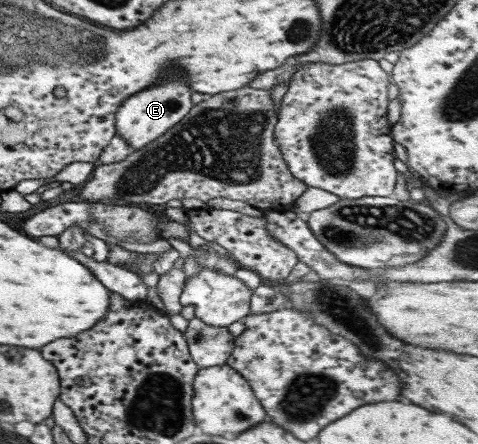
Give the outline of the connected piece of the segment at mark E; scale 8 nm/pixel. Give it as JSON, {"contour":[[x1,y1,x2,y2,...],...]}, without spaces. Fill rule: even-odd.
{"contour":[[168,73,166,79,156,83,152,87,145,87,135,94,123,99,117,107,115,113,115,133,131,147,132,151,140,149,152,140,159,138,166,130,170,129,175,123,188,113,193,106,190,100,190,89,188,81,180,73]]}

